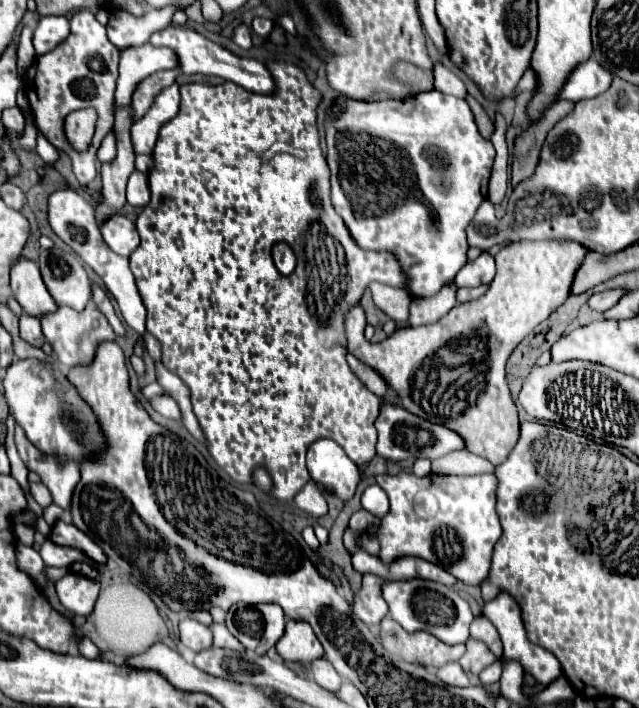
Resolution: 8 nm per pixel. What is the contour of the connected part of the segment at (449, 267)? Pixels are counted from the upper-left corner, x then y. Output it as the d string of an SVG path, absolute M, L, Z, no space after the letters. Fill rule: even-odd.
M434 90L426 92L426 94L410 96L402 102L394 102L394 100L372 102L372 104L368 104L368 102L348 102L344 106L344 112L336 120L326 122L326 144L328 144L326 160L328 160L328 166L330 166L330 174L332 174L332 178L330 178L332 206L342 216L342 220L348 226L348 230L350 230L352 238L356 240L356 244L364 250L390 250L390 252L394 252L400 258L400 262L404 264L404 272L408 274L410 284L418 286L418 294L412 294L412 296L432 296L432 294L436 294L446 282L450 282L456 276L460 266L466 264L466 252L468 252L466 226L470 224L470 220L474 218L478 206L486 198L488 178L490 178L490 170L492 170L492 162L494 162L494 146L492 146L492 142L488 142L480 136L470 106L464 100L458 100L454 96L444 96L444 94L434 92Z

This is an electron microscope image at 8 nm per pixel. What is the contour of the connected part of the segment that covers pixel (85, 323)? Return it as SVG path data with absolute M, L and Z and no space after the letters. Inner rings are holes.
M90 302L82 312L76 312L68 306L60 306L54 314L42 318L42 332L46 340L52 344L52 350L64 368L72 368L76 364L88 364L92 360L94 348L100 342L116 338L112 326L104 318L104 314L94 306L94 302Z

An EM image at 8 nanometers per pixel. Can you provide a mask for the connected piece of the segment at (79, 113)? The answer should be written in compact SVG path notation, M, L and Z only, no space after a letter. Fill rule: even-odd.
M76 110L66 118L64 132L68 142L76 150L86 150L93 138L96 125L96 112L94 110Z

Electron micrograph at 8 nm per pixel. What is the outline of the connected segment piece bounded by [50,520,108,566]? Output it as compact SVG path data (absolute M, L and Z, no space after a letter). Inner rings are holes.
M58 520L54 524L54 530L50 534L50 540L56 542L56 544L60 544L60 546L84 550L84 554L88 554L88 558L92 558L92 562L96 562L98 566L104 566L108 562L104 550L100 550L100 546L96 542L92 542L92 538L88 538L74 524L66 524L66 522Z

